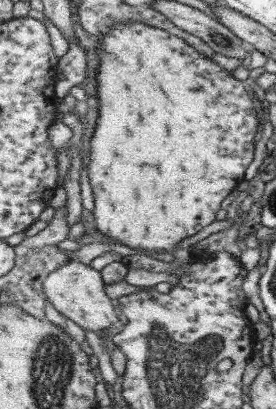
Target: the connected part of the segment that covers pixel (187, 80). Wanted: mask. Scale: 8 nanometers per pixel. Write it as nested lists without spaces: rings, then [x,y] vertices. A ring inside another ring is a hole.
[[[135,22],[121,25],[121,27],[117,25],[113,29],[113,35],[111,33],[107,33],[107,35],[98,40],[101,51],[97,51],[99,63],[97,63],[97,71],[95,71],[95,82],[97,82],[95,96],[99,99],[99,119],[97,119],[97,127],[93,131],[93,136],[89,139],[90,153],[86,167],[88,183],[93,195],[93,221],[95,221],[95,227],[99,233],[105,237],[111,237],[115,244],[137,249],[143,255],[151,258],[168,259],[173,256],[173,251],[179,241],[199,233],[203,227],[207,227],[215,219],[215,213],[219,211],[221,201],[243,179],[245,168],[253,158],[254,144],[258,139],[260,127],[255,117],[253,104],[251,104],[241,80],[233,78],[231,72],[218,66],[211,58],[195,51],[183,39],[169,35],[163,29]]]

